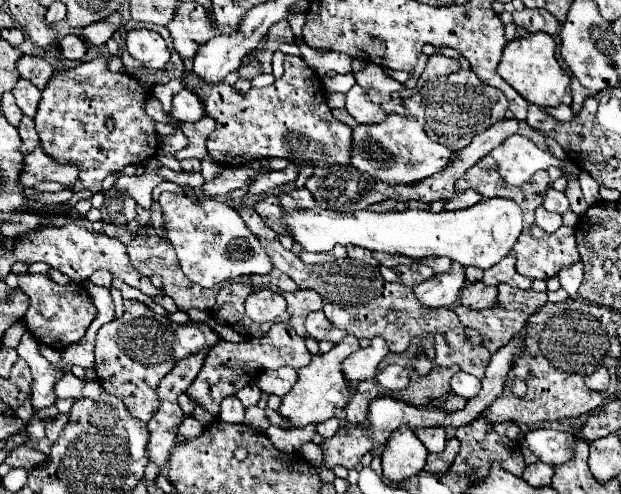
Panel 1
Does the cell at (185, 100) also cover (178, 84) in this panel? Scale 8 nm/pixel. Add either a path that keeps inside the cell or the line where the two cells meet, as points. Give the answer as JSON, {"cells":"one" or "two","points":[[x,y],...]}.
{"cells":"two","points":[[170,115],[171,108],[173,107],[171,106],[171,100],[173,100],[173,96],[175,96],[175,94],[179,94],[181,90],[186,89]]}

